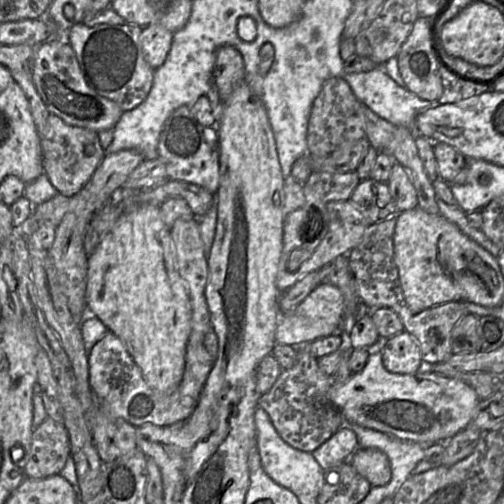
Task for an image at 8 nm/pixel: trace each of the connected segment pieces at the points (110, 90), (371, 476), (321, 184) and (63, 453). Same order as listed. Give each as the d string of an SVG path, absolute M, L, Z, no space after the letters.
M84 23L68 31L68 42L75 52L87 84L99 95L115 102L123 112L141 104L148 96L154 69L146 61L140 42L142 32L134 24L101 24L90 27Z
M358 447L350 456L349 462L372 486L383 486L391 480L390 461L379 449Z
M357 171L344 173L313 172L303 184L307 203L321 213L323 225L329 224L327 203L350 199L361 179Z
M51 417L33 430L25 477L43 479L58 475L71 456L68 431Z

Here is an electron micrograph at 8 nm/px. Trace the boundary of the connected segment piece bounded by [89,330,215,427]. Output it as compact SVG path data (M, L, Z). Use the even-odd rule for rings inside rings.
M112 331L101 338L89 352L90 385L95 394L110 410L110 412L123 418L131 425L139 427L150 423L157 426L169 426L186 420L194 411L205 382L212 370L215 358L206 350L204 344L187 344L186 363L182 381L178 388L171 394L163 394L151 388L145 381L140 368L127 351L122 340Z

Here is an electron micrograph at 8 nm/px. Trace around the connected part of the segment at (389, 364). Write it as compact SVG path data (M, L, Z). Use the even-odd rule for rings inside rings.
M406 330L387 338L382 360L384 367L391 373L411 374L422 369L420 346Z

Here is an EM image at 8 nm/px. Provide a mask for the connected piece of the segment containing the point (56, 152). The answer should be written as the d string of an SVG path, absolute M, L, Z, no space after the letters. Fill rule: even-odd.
M54 114L48 117L41 148L44 172L58 193L67 197L77 195L84 188L107 154L98 132L68 125Z

